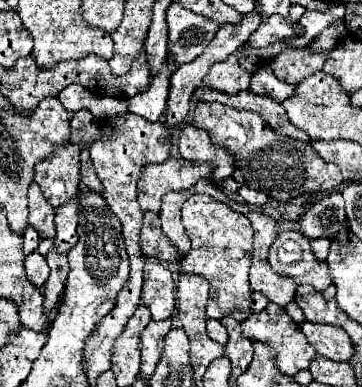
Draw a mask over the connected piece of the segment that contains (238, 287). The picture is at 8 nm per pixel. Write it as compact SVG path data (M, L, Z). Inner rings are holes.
M194 193L182 205L182 225L192 239L192 249L178 263L180 273L202 275L210 283L210 297L206 315L208 319L222 319L226 315L236 321L246 321L252 305L252 289L248 283L248 269L252 263L252 225L250 221L230 209L228 205L216 201L210 195ZM196 227L202 227L196 231Z

